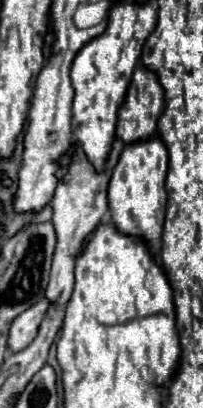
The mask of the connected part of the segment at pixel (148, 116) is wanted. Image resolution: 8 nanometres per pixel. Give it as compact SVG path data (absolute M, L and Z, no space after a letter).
M138 67L118 113L118 139L124 143L138 143L154 137L162 111L164 95L162 87L158 87L158 79L154 79L154 73L146 71L146 67Z

